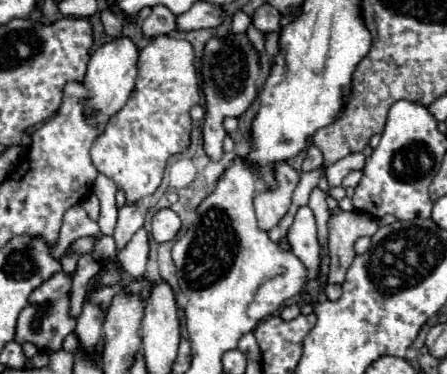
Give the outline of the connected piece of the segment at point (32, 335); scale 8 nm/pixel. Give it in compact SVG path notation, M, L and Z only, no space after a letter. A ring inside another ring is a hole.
M54 273L50 279L46 279L40 287L36 287L28 299L28 305L18 315L16 325L16 343L34 343L40 351L52 353L62 347L62 341L68 333L74 331L76 321L68 313L68 293L70 293L72 277L66 273Z

